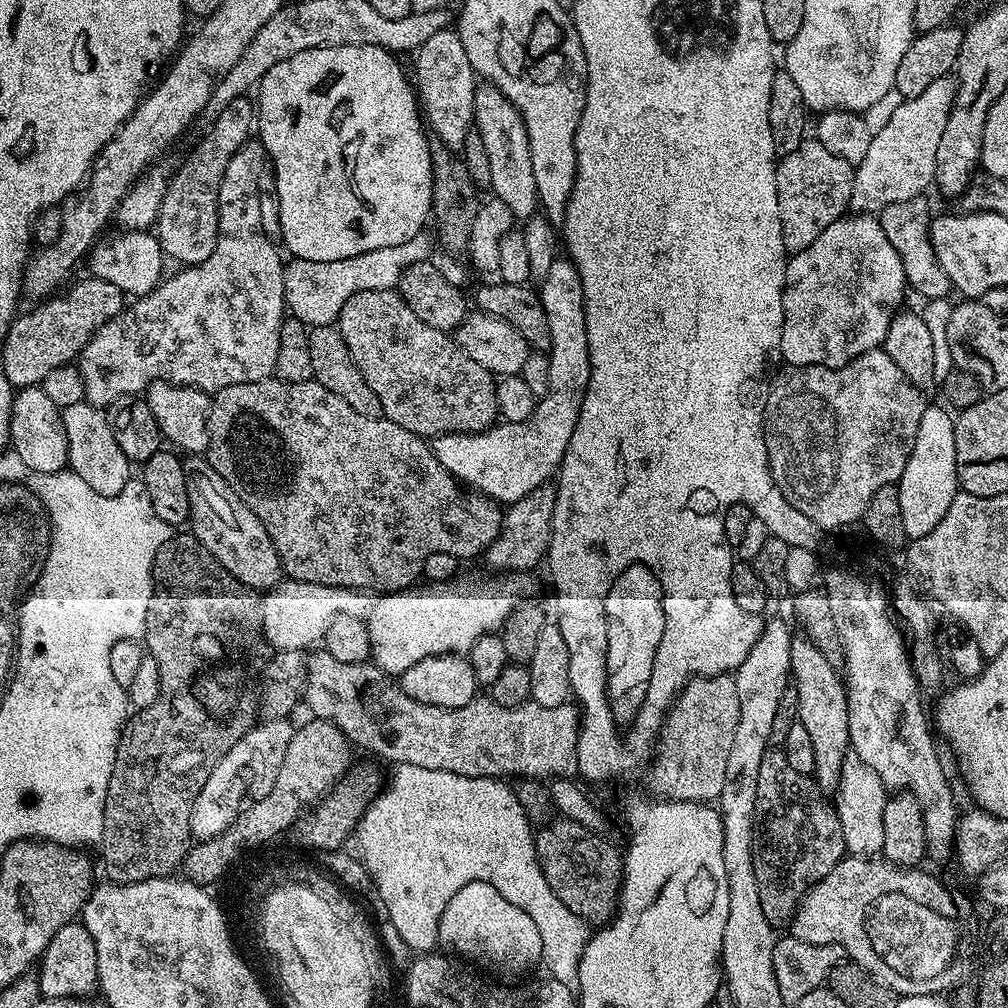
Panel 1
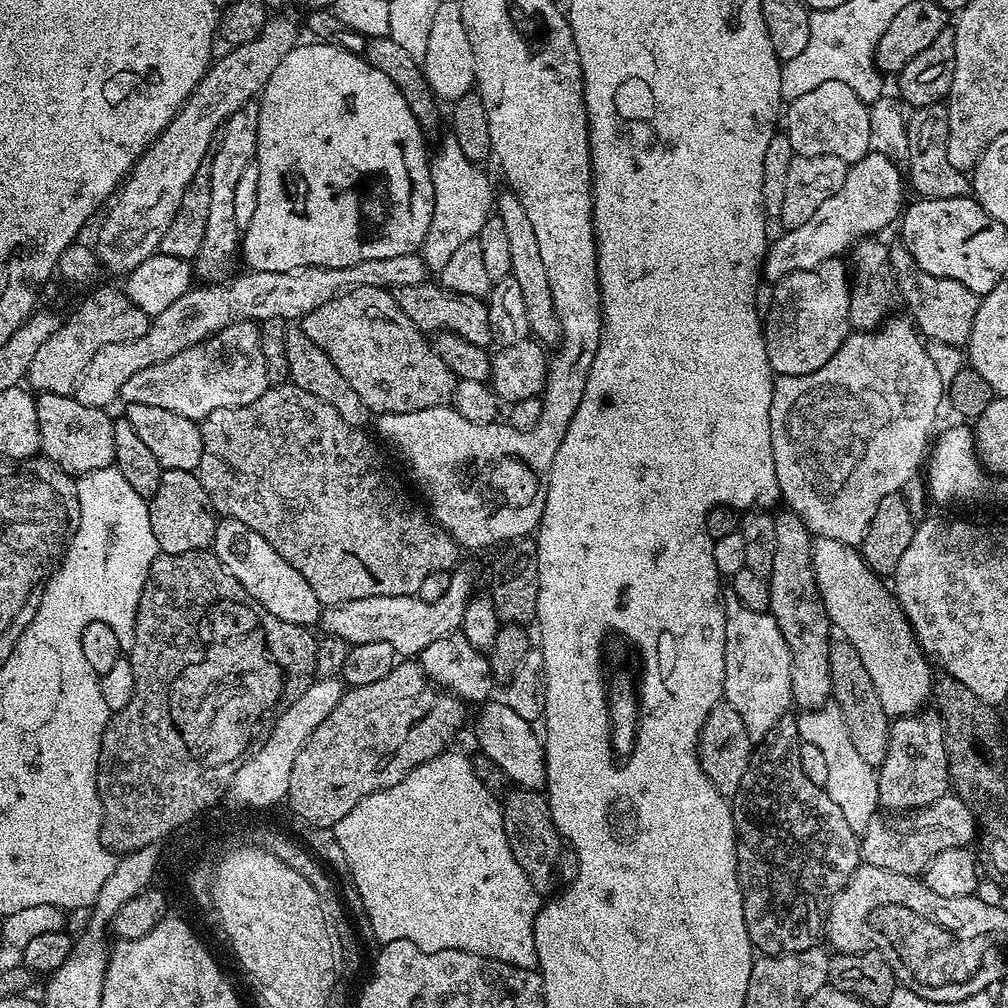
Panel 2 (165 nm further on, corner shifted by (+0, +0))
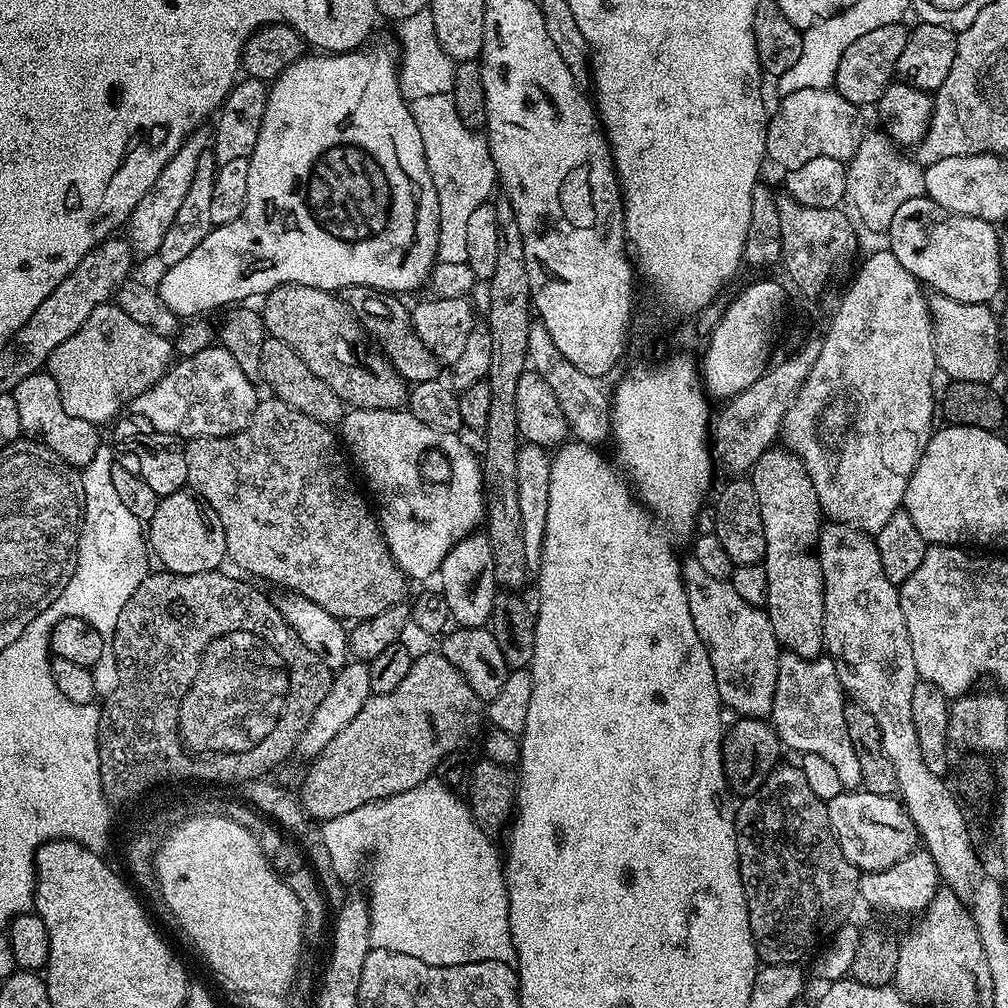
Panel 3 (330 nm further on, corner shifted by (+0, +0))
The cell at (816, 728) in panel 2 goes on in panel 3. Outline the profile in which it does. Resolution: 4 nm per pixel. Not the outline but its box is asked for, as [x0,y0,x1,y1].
[770,652,862,790]

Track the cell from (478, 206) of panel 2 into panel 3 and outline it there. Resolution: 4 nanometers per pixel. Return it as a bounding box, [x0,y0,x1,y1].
[410,92,497,264]

